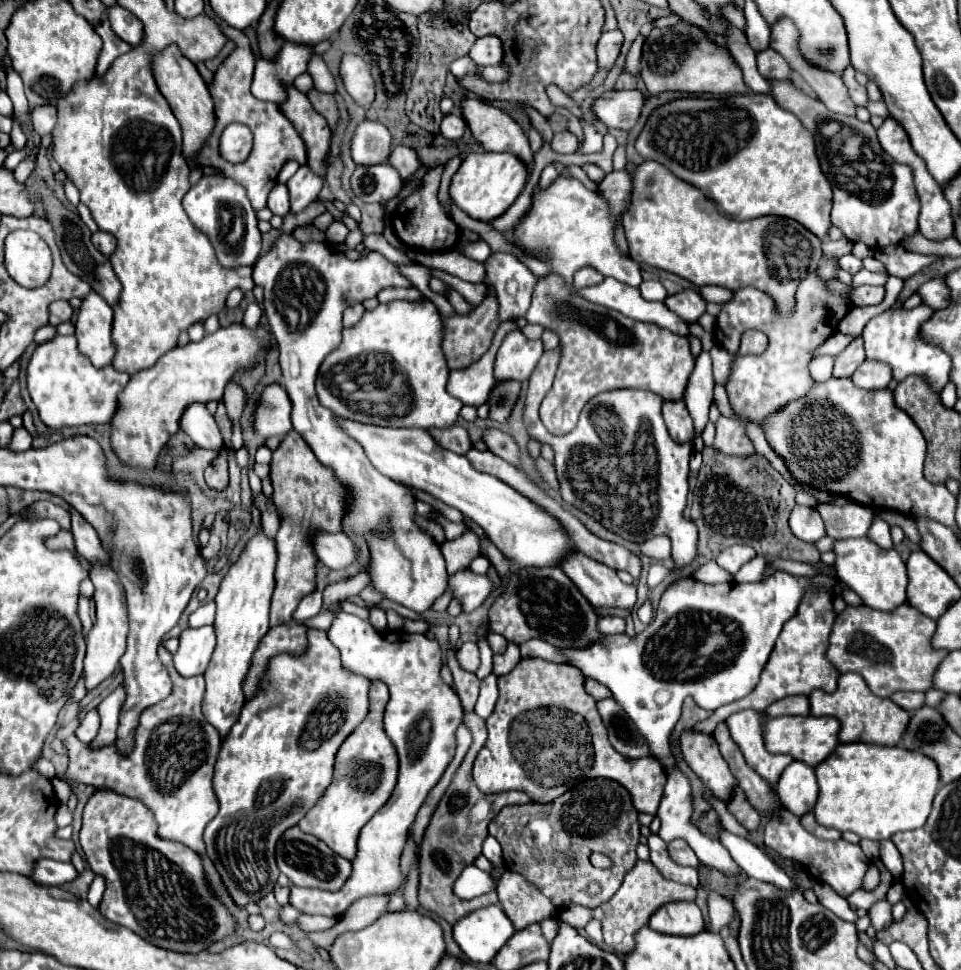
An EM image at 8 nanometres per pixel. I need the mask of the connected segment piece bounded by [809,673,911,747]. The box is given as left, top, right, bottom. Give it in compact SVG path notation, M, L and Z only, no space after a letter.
M845 673L839 677L837 689L833 693L825 691L813 691L809 695L809 705L813 715L833 715L839 719L841 729L839 729L839 741L841 743L853 743L853 741L863 741L863 743L875 743L875 745L897 745L905 733L905 727L909 723L911 713L905 709L899 709L891 699L881 699L871 693L863 677L857 673Z

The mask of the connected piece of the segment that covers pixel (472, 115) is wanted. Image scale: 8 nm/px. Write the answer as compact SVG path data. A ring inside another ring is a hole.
M465 99L461 103L461 115L485 151L515 153L527 165L531 175L533 151L529 147L529 139L507 113L479 99Z

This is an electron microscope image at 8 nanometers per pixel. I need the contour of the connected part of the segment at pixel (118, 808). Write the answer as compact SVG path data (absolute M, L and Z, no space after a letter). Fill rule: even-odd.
M99 789L89 797L89 803L83 811L83 827L81 827L81 847L87 855L87 861L93 873L99 873L107 879L107 889L103 893L99 911L113 923L129 927L149 943L173 949L179 953L199 953L207 949L213 941L229 935L235 925L227 909L211 895L199 855L187 845L179 845L179 841L167 841L159 837L155 815L141 801L133 801L131 797L119 795L115 791Z

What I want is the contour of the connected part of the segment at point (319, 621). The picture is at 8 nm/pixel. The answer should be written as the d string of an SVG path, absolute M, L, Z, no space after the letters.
M319 613L317 617L309 619L305 625L307 625L307 627L315 627L315 629L323 629L323 631L327 631L329 625L331 625L331 621L333 621L333 615L331 615L331 613Z

